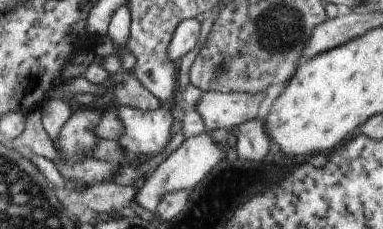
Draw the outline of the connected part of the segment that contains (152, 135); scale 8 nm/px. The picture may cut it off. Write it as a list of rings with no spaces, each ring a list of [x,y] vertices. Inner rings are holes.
[[[170,105],[155,110],[141,111],[133,107],[119,107],[118,117],[123,125],[124,136],[117,144],[127,157],[127,165],[138,154],[152,157],[168,142],[172,117]]]

